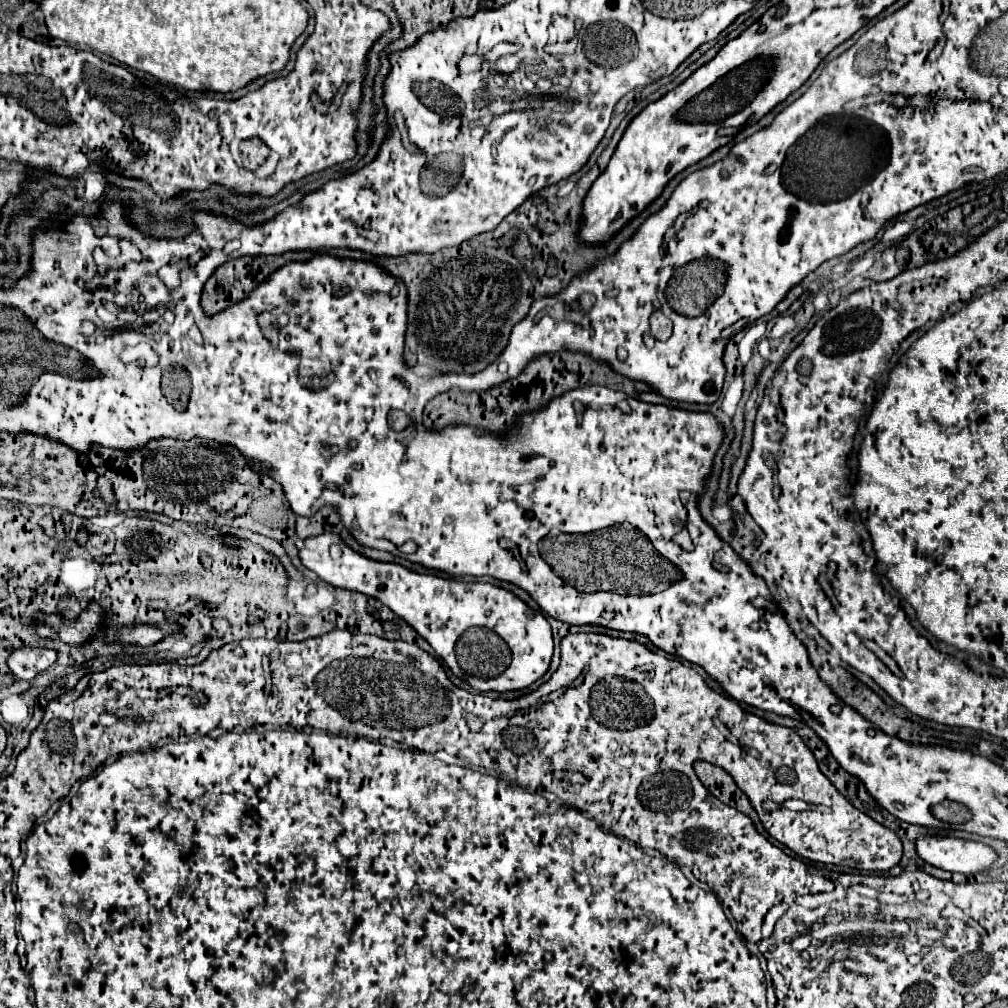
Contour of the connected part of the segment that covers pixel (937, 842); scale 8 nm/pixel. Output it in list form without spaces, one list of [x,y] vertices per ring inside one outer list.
[[[920,836],[916,840],[918,856],[936,868],[960,874],[976,874],[988,870],[998,854],[990,846],[954,836]]]

